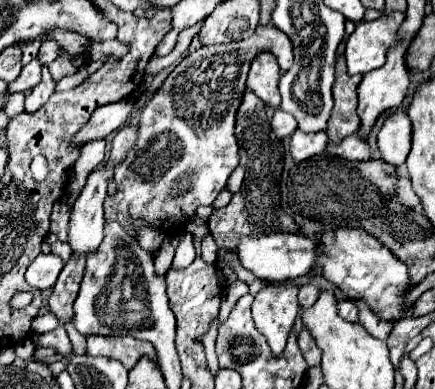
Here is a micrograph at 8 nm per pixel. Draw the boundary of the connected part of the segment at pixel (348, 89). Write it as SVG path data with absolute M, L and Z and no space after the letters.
M337 58L335 66L335 84L333 84L333 100L335 106L329 116L327 134L329 142L339 144L345 136L359 132L359 114L357 114L357 86L363 76L351 76L345 66L345 58Z

